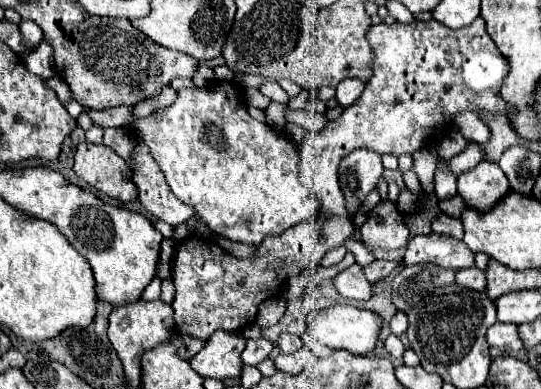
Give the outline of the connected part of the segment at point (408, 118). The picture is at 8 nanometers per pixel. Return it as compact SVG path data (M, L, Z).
M433 18L429 22L397 22L393 26L381 22L371 26L367 40L373 46L375 64L363 94L355 104L345 108L337 120L301 144L299 166L303 174L313 178L321 200L319 212L299 226L289 228L285 234L265 238L255 254L245 260L231 256L207 238L187 236L181 240L175 248L175 298L171 304L179 334L207 340L217 330L237 332L245 328L255 322L259 304L279 294L289 278L301 274L301 270L321 266L321 258L331 248L345 244L345 238L355 232L355 224L341 193L337 168L349 152L367 148L379 154L413 154L431 144L439 132L451 128L453 118L463 110L509 112L509 104L499 96L501 86L495 86L503 84L503 80L497 82L495 78L509 74L509 62L491 42L481 18L459 30L451 30Z

